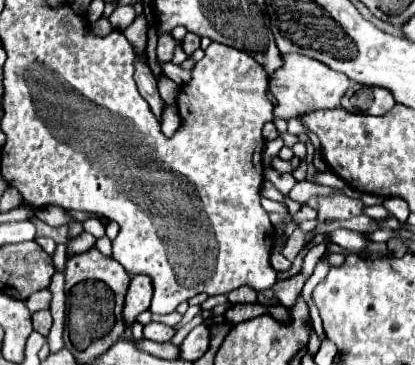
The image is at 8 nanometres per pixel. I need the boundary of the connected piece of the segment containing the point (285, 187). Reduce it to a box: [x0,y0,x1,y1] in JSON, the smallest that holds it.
[266,170,296,194]

